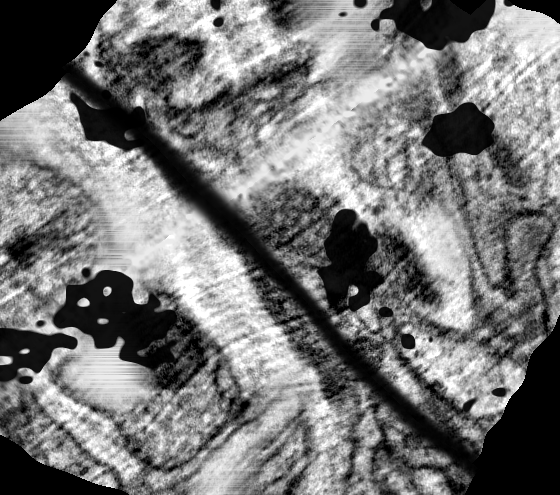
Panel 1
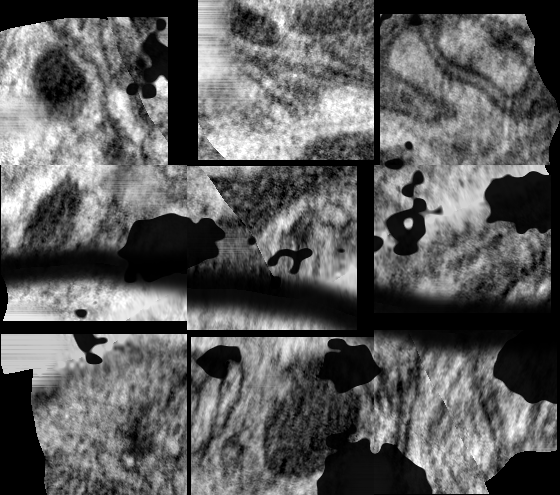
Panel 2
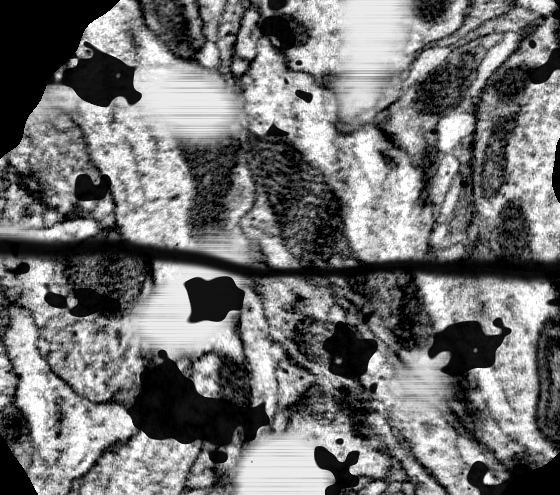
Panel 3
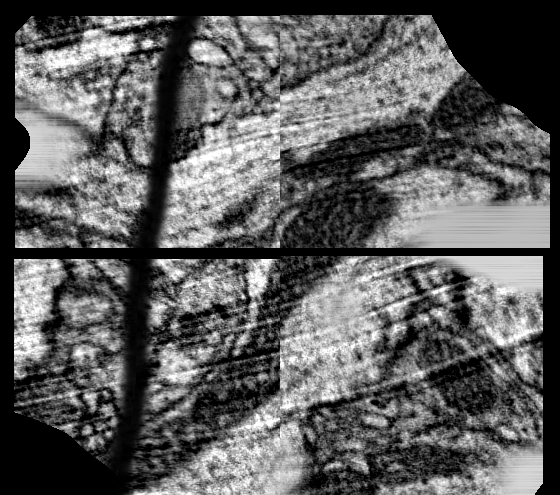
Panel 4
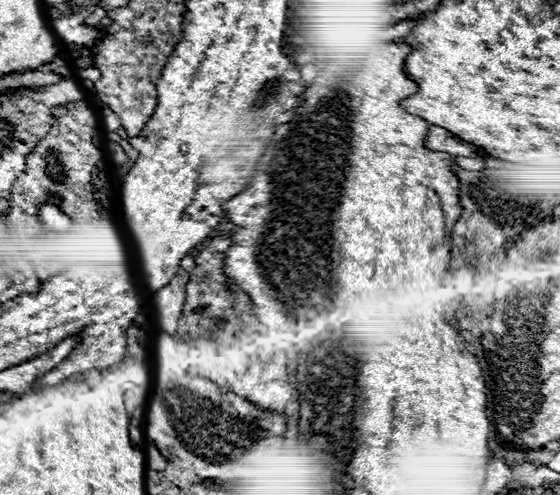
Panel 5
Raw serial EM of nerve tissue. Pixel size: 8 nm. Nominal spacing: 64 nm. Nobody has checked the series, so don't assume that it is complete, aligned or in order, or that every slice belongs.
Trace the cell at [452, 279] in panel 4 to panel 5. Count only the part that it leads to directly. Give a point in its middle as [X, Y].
[441, 141]

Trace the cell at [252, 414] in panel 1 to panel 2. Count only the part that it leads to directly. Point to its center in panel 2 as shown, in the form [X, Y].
[409, 357]

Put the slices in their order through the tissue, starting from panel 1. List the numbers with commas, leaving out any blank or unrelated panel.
1, 2, 3, 4, 5

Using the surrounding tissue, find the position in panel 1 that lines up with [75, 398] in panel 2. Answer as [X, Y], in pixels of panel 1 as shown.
[19, 176]

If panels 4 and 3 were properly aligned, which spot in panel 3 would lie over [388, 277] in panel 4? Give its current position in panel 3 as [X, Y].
[350, 133]

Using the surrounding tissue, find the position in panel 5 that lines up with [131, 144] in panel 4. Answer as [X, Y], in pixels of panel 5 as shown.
[77, 277]

